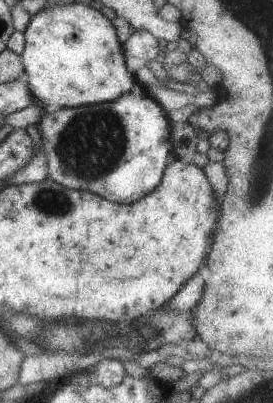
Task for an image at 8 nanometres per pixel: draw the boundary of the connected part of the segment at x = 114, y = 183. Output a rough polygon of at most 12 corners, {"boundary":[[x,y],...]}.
{"boundary":[[157,100],[47,110],[48,178],[139,201],[173,152]]}

